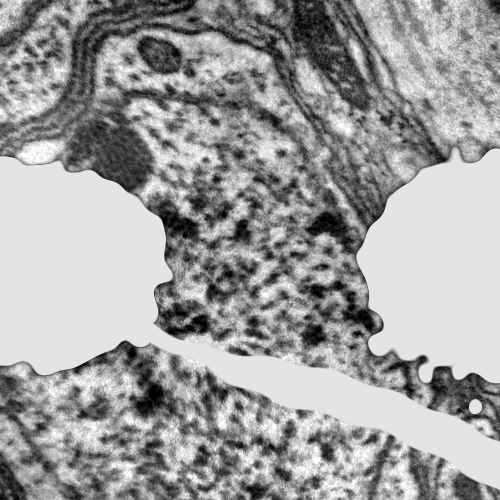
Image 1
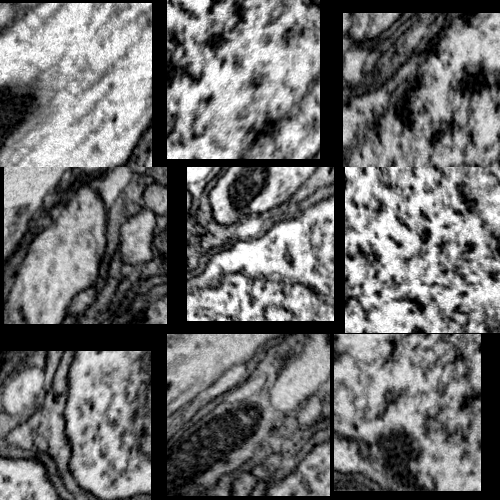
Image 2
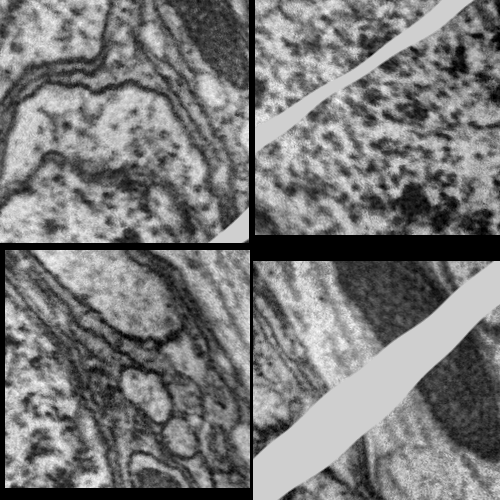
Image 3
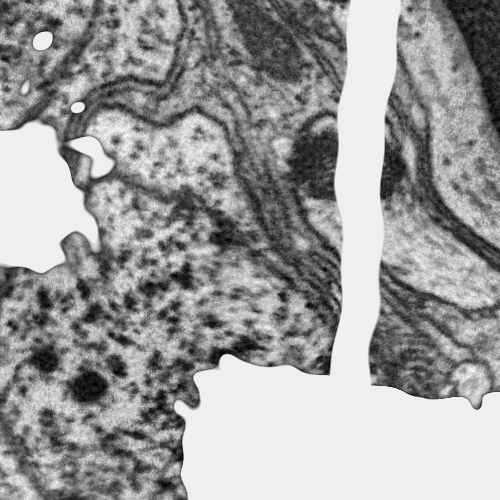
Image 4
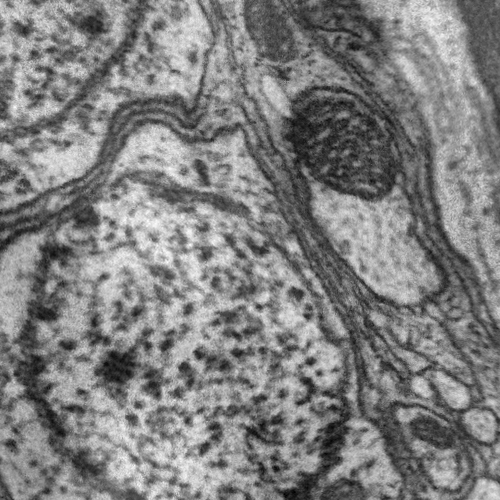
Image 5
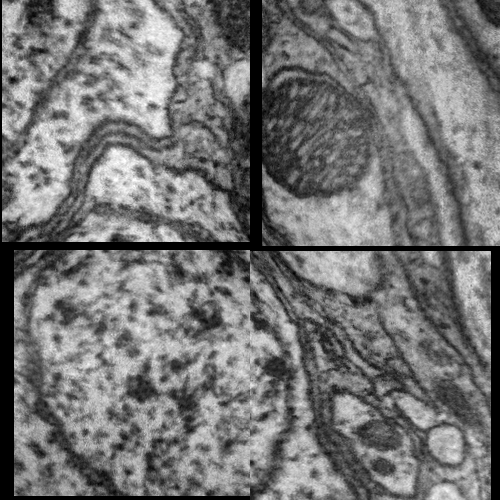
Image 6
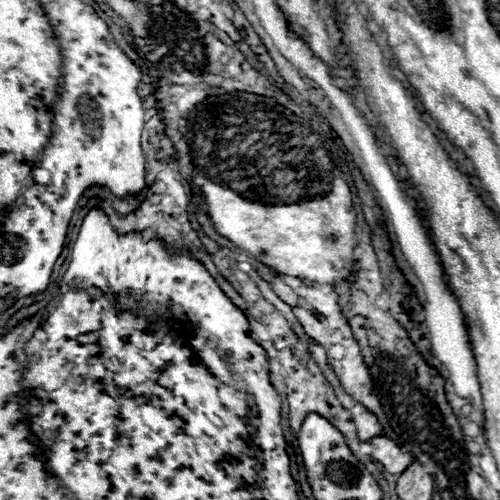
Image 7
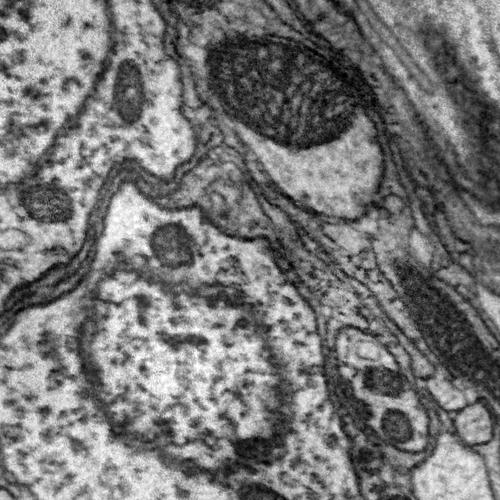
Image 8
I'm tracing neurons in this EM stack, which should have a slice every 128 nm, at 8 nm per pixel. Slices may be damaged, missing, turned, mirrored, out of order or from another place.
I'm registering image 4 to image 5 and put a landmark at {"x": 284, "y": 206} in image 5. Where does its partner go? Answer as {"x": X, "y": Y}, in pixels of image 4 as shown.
{"x": 247, "y": 218}

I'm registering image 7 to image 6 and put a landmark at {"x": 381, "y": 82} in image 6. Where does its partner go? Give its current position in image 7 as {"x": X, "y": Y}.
{"x": 341, "y": 122}

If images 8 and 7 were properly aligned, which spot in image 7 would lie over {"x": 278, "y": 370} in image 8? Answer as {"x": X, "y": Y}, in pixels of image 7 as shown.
{"x": 227, "y": 427}

